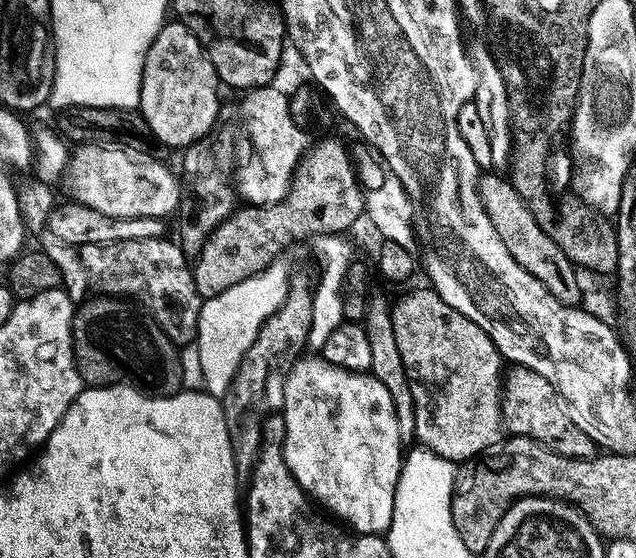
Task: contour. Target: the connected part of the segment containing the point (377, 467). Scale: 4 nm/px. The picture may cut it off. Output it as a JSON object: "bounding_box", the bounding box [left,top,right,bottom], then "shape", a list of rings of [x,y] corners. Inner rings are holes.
{"bounding_box":[283,355,403,536],"shape":[[[320,355],[307,356],[298,358],[290,367],[283,389],[283,446],[287,469],[291,469],[295,481],[306,495],[356,534],[384,536],[391,525],[395,489],[403,462],[403,442],[391,393],[372,373],[349,371],[346,367],[326,361]]]}

